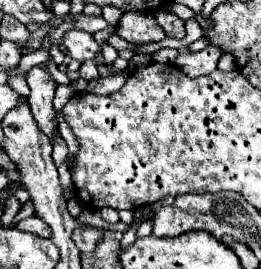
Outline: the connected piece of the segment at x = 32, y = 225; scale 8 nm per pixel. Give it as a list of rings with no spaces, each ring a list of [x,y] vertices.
[[[30,216],[30,218],[22,220],[22,222],[18,222],[18,226],[16,226],[16,228],[18,228],[18,230],[22,230],[22,232],[36,234],[36,236],[40,236],[40,238],[50,238],[50,236],[52,236],[52,234],[50,234],[48,224],[44,224],[44,220],[40,220],[38,216]]]

